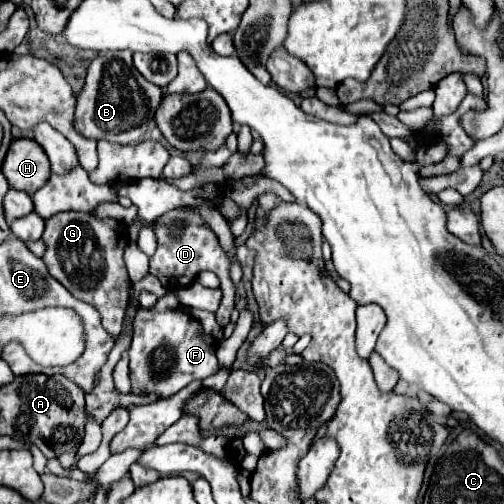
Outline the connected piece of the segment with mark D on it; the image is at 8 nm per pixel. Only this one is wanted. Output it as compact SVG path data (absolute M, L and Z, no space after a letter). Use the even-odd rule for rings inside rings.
M178 207L174 211L168 211L166 215L160 215L152 223L142 223L142 227L150 227L158 239L158 249L150 257L150 273L158 277L166 289L180 289L194 281L200 271L212 271L220 280L222 299L218 310L215 313L216 321L226 327L230 321L230 313L234 309L234 297L236 288L231 282L229 260L226 259L218 237L212 229L208 229L202 215L190 207Z

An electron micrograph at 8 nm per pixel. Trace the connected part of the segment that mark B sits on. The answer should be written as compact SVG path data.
M108 51L108 53L100 53L88 67L88 75L86 75L86 85L84 91L78 95L78 103L76 103L76 119L74 119L74 127L80 135L94 139L94 141L110 141L110 143L120 143L120 145L128 145L128 143L138 143L142 139L142 135L148 129L150 117L154 117L158 103L162 99L162 89L158 89L156 85L152 85L150 81L146 81L136 67L132 65L132 55L130 51Z

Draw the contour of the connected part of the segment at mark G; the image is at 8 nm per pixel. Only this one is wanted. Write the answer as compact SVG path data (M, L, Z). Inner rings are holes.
M58 213L46 221L42 241L46 243L46 255L42 259L50 275L74 297L94 305L102 315L104 329L118 337L130 293L130 279L122 259L124 247L128 245L128 229L124 229L124 223L112 217L96 217L94 213Z

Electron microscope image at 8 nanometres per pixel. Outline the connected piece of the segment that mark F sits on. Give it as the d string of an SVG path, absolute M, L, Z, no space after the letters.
M138 309L134 317L134 337L128 349L130 357L130 381L132 393L158 393L164 399L184 389L194 379L202 381L218 371L216 359L216 339L202 333L202 325L186 311L166 311L152 313L148 309Z

